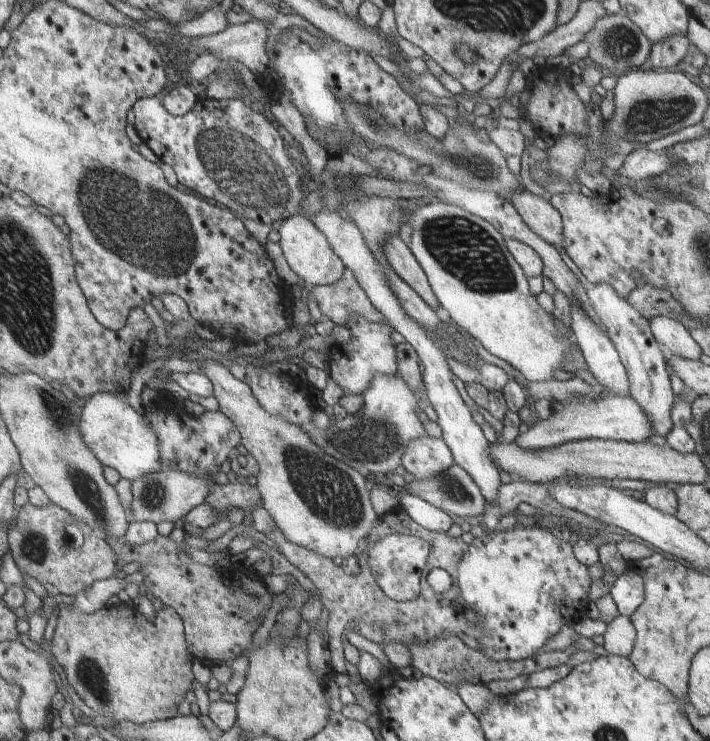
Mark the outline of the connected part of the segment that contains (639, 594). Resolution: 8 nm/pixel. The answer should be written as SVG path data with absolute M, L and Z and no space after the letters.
M628 569L624 574L617 576L610 593L620 614L630 617L644 600L644 583L638 574Z

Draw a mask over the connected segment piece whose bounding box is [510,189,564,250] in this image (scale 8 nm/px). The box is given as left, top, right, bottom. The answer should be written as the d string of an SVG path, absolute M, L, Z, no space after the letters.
M530 189L516 192L510 201L536 236L543 238L556 250L558 247L564 249L561 213L551 201L534 194Z

